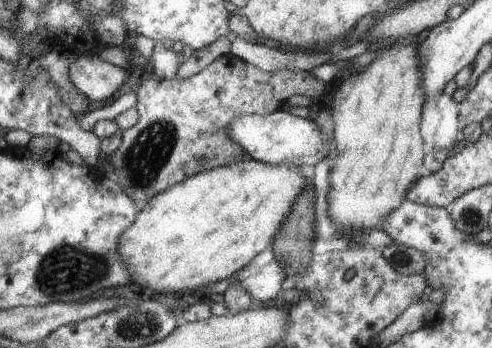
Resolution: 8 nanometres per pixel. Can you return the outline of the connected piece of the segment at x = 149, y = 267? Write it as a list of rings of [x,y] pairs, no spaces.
[[[248,158],[231,166],[221,166],[199,173],[187,181],[170,187],[145,203],[133,225],[121,235],[119,253],[127,263],[133,283],[154,292],[183,293],[205,289],[213,283],[233,277],[260,253],[272,247],[295,207],[295,201],[307,189],[309,177],[295,163],[269,163]]]

